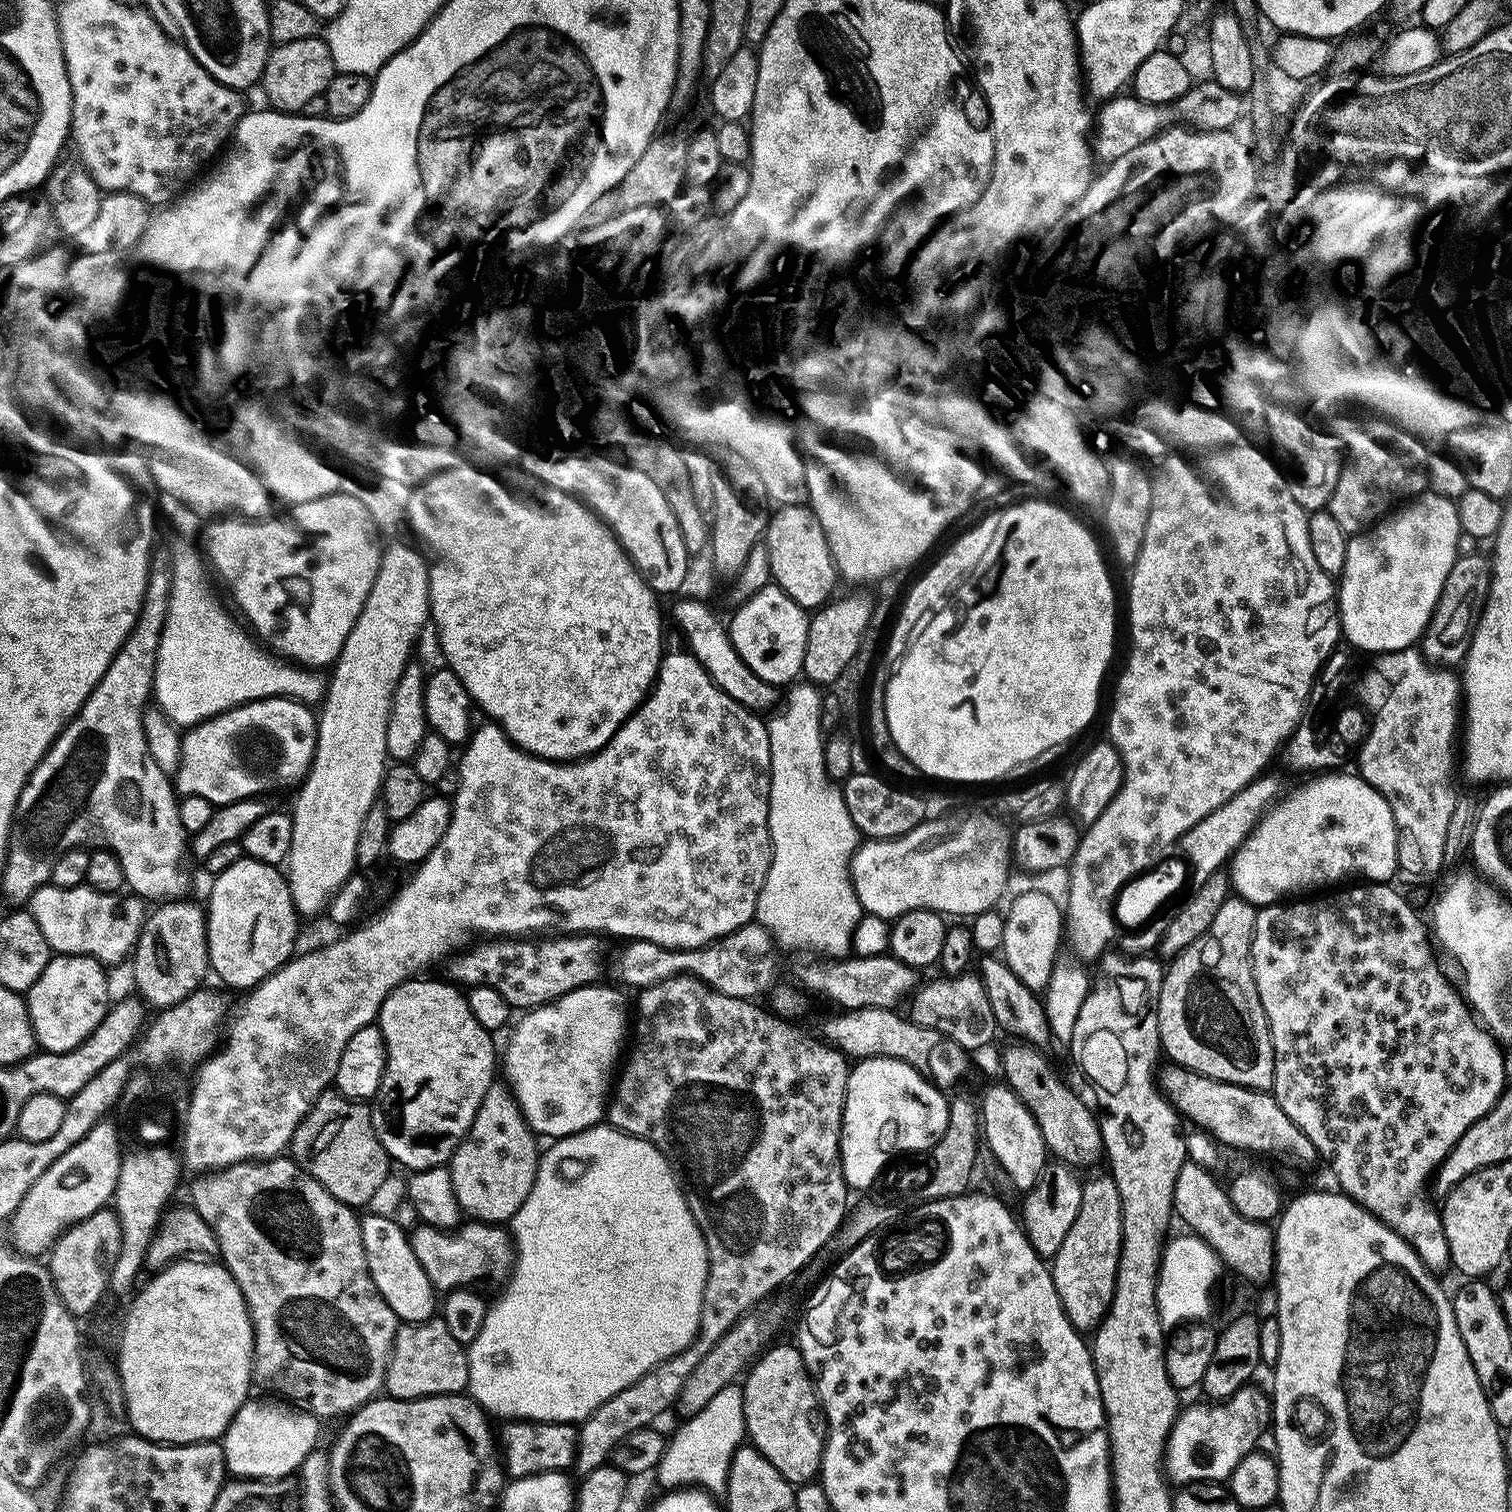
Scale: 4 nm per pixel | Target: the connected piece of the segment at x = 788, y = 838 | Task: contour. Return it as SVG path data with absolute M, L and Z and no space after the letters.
M796 682L787 689L787 692L788 705L781 712L778 712L779 710L773 711L766 720L768 737L770 738L770 762L772 763L772 775L769 782L769 838L772 842L772 861L770 862L769 872L766 874L765 884L758 894L754 920L755 923L762 925L768 931L781 949L809 948L812 951L809 953L812 954L823 954L828 958L844 958L849 955L852 947L852 935L862 917L862 909L850 879L850 865L852 854L858 847L858 833L853 819L850 818L850 812L846 808L846 802L841 792L841 785L833 782L828 777L828 771L824 765L825 737L822 735L819 722L820 711L822 709L821 689L815 684Z

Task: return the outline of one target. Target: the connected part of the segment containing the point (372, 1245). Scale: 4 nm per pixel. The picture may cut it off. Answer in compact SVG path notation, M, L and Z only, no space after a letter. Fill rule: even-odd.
M365 1215L360 1221L360 1233L370 1278L374 1278L378 1294L386 1298L386 1306L394 1310L397 1321L406 1324L425 1324L427 1320L433 1319L438 1312L438 1293L432 1287L430 1278L426 1278L426 1270L422 1270L418 1254L414 1254L409 1233L400 1228L391 1215L368 1217Z

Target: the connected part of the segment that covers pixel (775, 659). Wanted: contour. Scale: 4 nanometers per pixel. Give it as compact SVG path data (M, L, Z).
M776 583L767 584L758 594L744 601L735 609L732 621L728 620L726 627L730 642L734 650L742 658L742 662L768 684L775 686L788 686L803 673L804 651L806 650L806 634L808 633L809 613L794 598L787 596Z

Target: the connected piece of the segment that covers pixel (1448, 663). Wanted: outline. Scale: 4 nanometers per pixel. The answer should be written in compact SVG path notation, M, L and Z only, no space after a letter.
M1476 551L1469 556L1457 556L1454 566L1450 566L1450 574L1446 574L1446 586L1442 586L1442 594L1434 606L1430 622L1418 641L1419 650L1429 664L1450 669L1463 665L1472 641L1472 631L1488 597L1491 577L1492 566L1487 555L1482 556Z

